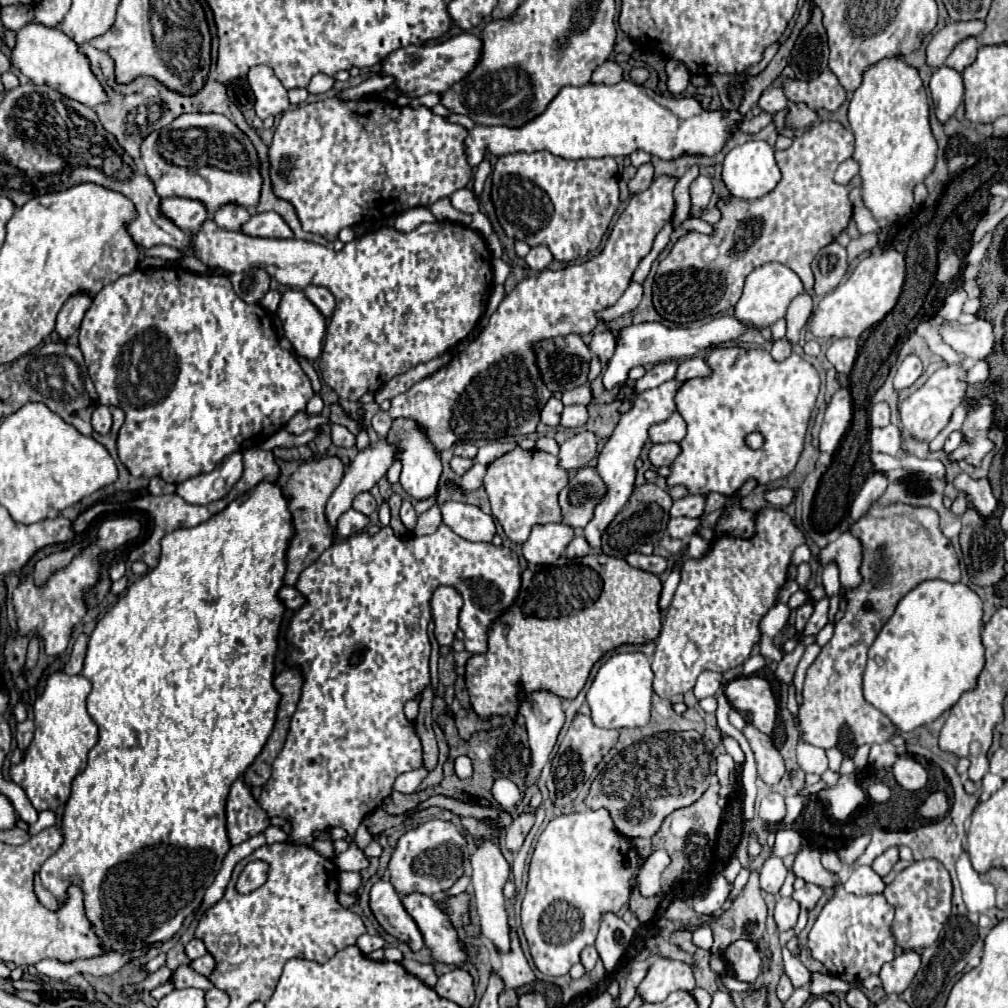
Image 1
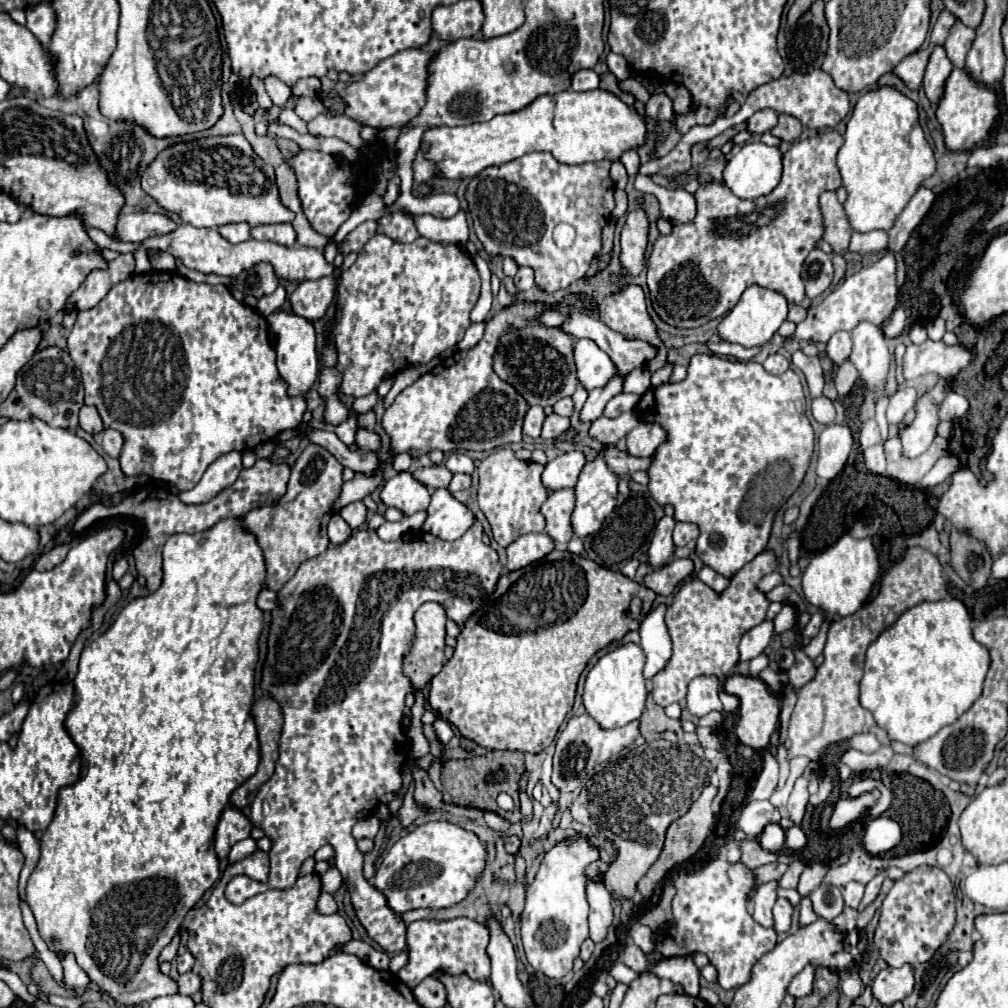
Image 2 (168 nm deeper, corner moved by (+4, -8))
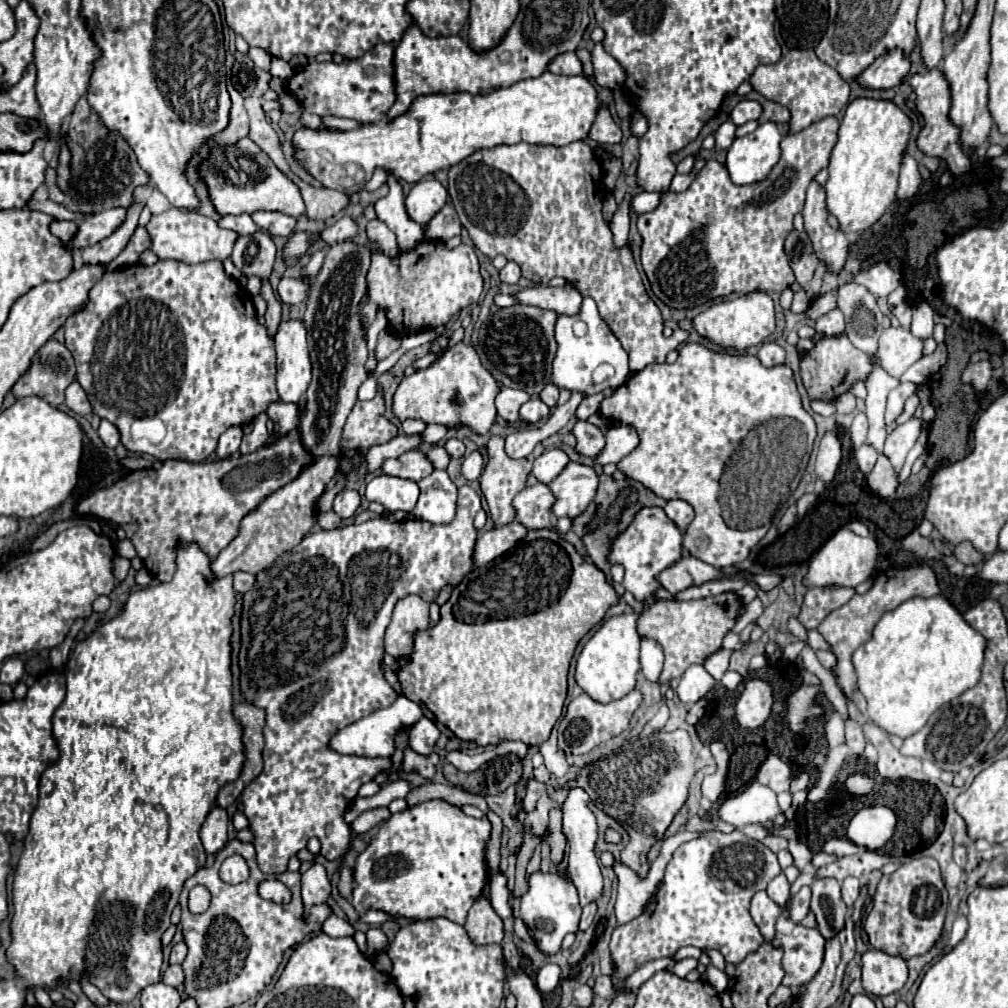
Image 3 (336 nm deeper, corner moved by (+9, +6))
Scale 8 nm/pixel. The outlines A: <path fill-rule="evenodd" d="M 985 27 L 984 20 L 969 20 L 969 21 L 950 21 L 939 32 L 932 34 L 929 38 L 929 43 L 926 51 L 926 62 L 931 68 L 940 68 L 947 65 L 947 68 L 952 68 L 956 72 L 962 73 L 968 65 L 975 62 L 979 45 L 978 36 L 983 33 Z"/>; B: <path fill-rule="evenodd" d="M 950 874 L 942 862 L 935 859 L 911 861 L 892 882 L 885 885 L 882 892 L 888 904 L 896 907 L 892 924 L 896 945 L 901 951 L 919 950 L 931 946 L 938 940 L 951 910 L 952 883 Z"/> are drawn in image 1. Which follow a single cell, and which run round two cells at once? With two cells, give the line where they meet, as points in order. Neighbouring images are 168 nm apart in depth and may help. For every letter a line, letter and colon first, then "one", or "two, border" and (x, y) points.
A: two, border (977, 39), (973, 36), (962, 39), (950, 51), (944, 64)
B: one

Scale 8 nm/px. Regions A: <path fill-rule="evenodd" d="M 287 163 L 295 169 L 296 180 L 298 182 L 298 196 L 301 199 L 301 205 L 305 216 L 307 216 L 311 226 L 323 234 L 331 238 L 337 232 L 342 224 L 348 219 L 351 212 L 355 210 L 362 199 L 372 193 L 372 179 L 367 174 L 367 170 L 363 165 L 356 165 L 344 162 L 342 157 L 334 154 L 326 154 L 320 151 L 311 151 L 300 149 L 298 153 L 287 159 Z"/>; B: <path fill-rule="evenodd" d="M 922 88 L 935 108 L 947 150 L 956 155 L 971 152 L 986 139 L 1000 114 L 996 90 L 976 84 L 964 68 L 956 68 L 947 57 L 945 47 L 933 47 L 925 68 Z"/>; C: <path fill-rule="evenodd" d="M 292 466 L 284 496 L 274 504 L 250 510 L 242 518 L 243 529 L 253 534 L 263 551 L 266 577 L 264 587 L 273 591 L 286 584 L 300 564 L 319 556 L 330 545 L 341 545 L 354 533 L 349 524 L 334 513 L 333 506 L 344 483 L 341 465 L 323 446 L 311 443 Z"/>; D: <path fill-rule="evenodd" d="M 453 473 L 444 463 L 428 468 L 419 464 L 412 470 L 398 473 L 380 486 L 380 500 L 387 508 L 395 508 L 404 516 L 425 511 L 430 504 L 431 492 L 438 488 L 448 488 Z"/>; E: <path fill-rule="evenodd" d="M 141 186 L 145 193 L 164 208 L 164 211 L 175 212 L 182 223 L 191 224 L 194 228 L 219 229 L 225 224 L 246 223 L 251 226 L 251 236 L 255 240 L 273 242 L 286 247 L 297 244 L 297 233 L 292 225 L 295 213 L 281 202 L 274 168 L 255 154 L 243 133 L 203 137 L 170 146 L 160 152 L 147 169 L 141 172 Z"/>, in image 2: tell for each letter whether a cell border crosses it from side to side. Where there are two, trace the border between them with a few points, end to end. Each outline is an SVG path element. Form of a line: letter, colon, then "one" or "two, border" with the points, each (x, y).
A: one
B: two, border (954, 67), (944, 81), (942, 93), (935, 107)
C: two, border (333, 512), (326, 527), (330, 544)
D: two, border (411, 470), (410, 473), (431, 491)
E: two, border (291, 223), (262, 223), (251, 227)

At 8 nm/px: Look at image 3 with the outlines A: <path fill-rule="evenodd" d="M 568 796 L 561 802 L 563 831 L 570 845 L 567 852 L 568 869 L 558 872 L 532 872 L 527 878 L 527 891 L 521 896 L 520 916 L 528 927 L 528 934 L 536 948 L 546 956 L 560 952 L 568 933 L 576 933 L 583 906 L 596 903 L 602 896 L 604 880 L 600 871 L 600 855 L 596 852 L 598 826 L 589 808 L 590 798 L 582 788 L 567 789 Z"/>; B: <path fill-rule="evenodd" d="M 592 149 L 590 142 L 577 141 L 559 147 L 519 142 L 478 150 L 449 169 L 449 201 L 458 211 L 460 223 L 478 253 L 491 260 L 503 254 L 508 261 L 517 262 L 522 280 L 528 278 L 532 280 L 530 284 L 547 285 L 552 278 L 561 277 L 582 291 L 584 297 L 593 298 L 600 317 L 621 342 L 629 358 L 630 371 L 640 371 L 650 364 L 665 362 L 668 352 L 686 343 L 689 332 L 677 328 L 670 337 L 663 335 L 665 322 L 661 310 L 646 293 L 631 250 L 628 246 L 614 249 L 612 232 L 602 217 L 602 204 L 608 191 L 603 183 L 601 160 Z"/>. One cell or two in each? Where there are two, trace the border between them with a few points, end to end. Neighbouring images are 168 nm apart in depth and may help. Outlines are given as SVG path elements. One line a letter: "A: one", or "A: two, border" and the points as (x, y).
A: two, border (568, 868), (571, 881), (577, 890), (578, 902), (582, 907)
B: one

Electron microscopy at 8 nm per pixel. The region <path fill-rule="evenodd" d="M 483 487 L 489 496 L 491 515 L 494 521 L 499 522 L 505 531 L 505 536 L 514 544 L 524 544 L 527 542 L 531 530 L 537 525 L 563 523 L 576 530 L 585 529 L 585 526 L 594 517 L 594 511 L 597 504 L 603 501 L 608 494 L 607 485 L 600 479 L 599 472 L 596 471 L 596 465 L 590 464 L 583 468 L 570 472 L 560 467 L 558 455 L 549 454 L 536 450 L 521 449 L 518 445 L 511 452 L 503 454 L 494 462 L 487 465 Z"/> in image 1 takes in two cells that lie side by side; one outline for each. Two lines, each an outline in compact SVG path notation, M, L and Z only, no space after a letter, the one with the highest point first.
M518 445L487 465L483 487L489 496L491 515L505 531L505 536L514 544L527 542L531 530L537 525L561 523L559 493L572 472L560 467L558 455L536 450L521 449Z
M595 464L577 469L571 474L567 486L561 490L558 496L563 523L576 530L585 529L585 526L587 526L589 521L592 520L592 517L594 517L596 505L600 504L600 501L603 501L606 494L608 494L607 485L605 485L603 479L600 479Z

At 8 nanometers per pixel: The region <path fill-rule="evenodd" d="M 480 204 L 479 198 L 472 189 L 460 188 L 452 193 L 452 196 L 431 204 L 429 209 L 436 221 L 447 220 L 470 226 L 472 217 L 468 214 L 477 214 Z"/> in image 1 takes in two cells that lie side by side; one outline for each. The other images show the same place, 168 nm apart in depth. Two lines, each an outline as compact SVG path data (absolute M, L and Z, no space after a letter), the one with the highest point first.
M460 188L450 196L452 207L456 211L464 212L465 214L477 214L479 212L480 201L475 195L475 192L469 188Z
M450 197L434 202L429 209L433 216L435 216L436 221L447 220L458 222L458 224L463 224L463 226L470 226L469 224L472 221L471 215L469 216L464 212L456 211L456 208L452 207Z

